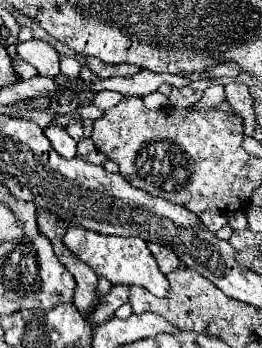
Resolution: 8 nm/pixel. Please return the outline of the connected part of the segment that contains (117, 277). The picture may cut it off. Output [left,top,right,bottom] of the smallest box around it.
[62,227,168,297]

